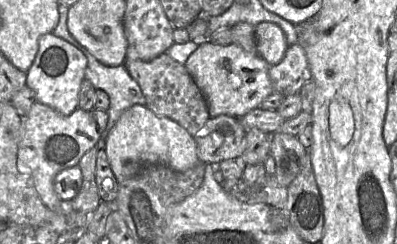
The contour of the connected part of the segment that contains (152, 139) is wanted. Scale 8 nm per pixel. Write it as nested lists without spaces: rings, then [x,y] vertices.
[[[135,104],[125,110],[110,131],[105,152],[118,183],[134,176],[148,164],[163,164],[184,172],[200,162],[195,138],[175,121],[157,116],[146,105]]]

